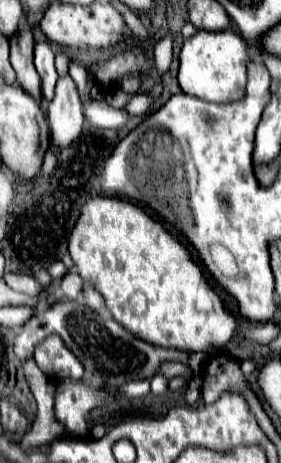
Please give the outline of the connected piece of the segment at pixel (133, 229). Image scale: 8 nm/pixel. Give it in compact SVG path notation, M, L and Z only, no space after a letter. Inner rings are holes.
M91 198L85 202L81 218L69 238L69 254L79 276L103 296L113 318L133 336L153 346L185 352L207 352L213 344L223 348L231 340L235 318L223 308L221 298L207 284L201 266L179 240L135 204L121 198Z

